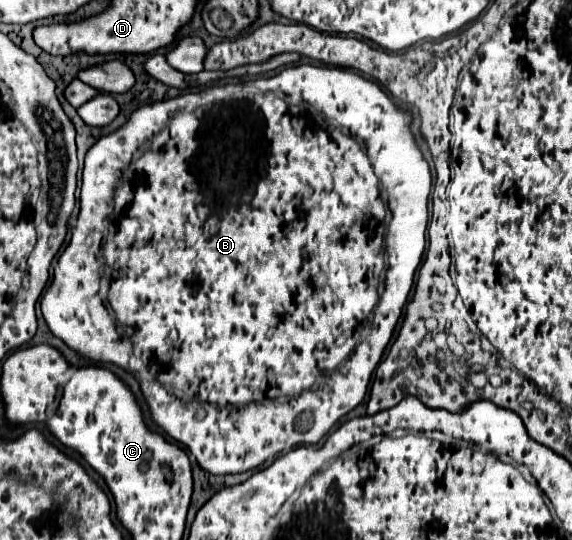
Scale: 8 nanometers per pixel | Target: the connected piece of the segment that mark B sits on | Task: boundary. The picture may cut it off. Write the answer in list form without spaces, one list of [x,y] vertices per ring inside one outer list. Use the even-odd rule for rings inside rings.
[[[311,64],[288,66],[277,76],[262,76],[243,82],[241,86],[229,84],[209,88],[205,92],[183,93],[173,100],[163,100],[139,108],[131,114],[125,126],[109,136],[99,138],[87,152],[79,196],[81,210],[71,230],[71,240],[57,260],[53,280],[41,298],[41,312],[49,330],[57,338],[93,362],[117,364],[133,372],[135,354],[141,360],[139,364],[143,364],[143,370],[137,370],[137,380],[141,382],[141,390],[153,420],[171,438],[185,444],[203,470],[215,476],[247,472],[297,446],[317,444],[345,414],[349,414],[365,398],[371,374],[393,336],[403,304],[413,286],[413,274],[425,250],[429,192],[429,166],[413,140],[409,130],[409,116],[399,110],[375,82],[361,78],[355,72],[319,68]],[[263,88],[271,88],[271,92],[263,94]],[[373,166],[379,166],[379,178],[375,176]],[[381,190],[387,192],[391,210],[391,222],[387,228],[381,226],[385,220],[385,206],[379,198]],[[103,246],[105,252],[109,252],[107,266],[113,268],[109,290],[113,312],[109,312],[99,296],[99,284],[103,276]],[[381,270],[385,270],[383,294],[377,292]]]

